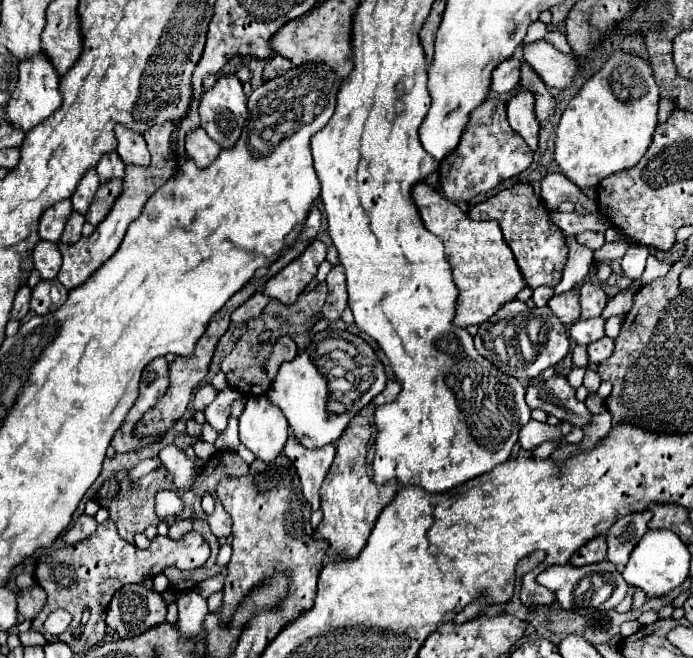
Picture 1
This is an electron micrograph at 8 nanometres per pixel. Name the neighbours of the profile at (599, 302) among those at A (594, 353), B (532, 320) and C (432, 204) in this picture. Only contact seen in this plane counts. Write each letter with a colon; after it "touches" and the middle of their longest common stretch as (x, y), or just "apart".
A: apart
B: apart
C: apart

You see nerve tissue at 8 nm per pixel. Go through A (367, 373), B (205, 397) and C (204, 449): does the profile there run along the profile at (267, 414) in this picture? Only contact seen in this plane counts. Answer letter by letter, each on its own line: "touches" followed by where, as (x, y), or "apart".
A: touches (280, 410)
B: apart
C: apart

